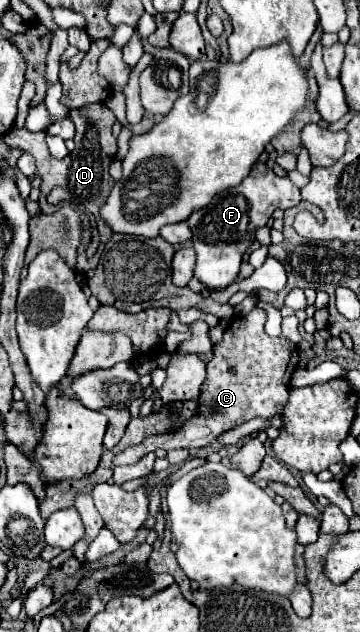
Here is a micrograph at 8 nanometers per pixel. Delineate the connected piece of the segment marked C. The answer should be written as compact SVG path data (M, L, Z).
M256 307L250 315L240 317L234 315L224 337L214 345L214 357L206 365L208 375L202 383L202 393L198 397L200 415L190 419L180 427L180 431L170 435L152 435L144 439L140 445L126 447L118 453L112 463L114 465L132 465L138 463L146 453L156 449L198 449L212 443L220 433L230 431L254 417L274 417L284 411L290 377L296 371L298 363L298 347L286 337L268 337L264 331L266 311Z

